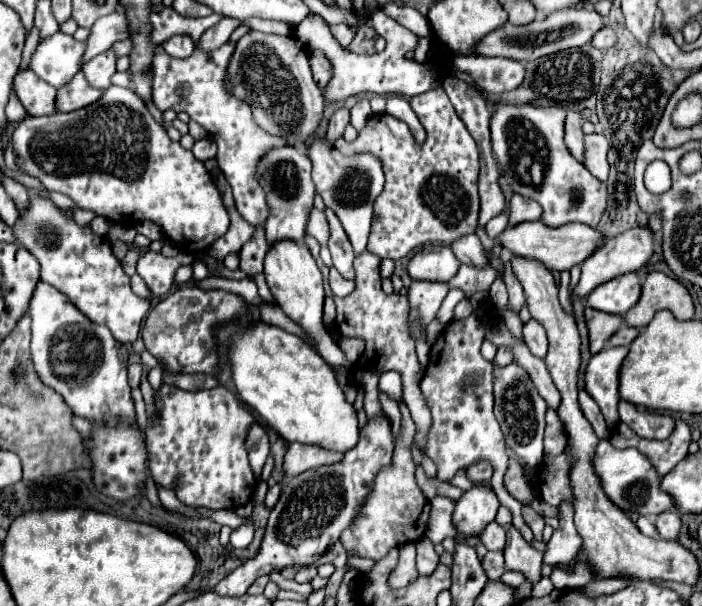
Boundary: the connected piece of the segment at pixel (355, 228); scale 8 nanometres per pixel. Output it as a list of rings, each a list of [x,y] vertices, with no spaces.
[[[316,140],[308,156],[312,158],[312,180],[316,184],[318,194],[322,196],[324,202],[336,212],[350,244],[354,248],[354,254],[362,254],[366,250],[368,242],[368,232],[370,232],[370,222],[372,222],[372,202],[376,196],[382,192],[384,186],[384,174],[380,168],[380,162],[374,156],[342,156],[336,148],[330,148],[326,140]]]

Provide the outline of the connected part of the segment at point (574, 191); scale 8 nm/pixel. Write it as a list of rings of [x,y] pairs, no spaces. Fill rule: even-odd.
[[[494,104],[490,120],[494,158],[502,170],[502,176],[512,180],[510,188],[536,200],[542,206],[542,222],[546,226],[562,226],[568,222],[582,222],[592,228],[598,226],[602,212],[606,210],[608,190],[606,184],[596,180],[584,164],[580,164],[564,142],[566,110],[560,106],[512,106]]]

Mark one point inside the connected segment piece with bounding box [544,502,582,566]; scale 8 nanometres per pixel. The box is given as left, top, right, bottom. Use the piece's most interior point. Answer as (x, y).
(565, 541)

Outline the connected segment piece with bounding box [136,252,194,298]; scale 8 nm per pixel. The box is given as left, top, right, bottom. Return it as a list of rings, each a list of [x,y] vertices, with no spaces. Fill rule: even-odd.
[[[144,252],[138,258],[136,272],[148,284],[154,298],[162,298],[164,294],[168,294],[168,290],[174,284],[174,280],[172,280],[174,272],[180,266],[188,266],[192,262],[194,262],[194,258],[190,254],[186,254],[186,252],[180,252],[174,258],[166,258],[162,254],[158,254],[158,252]]]

